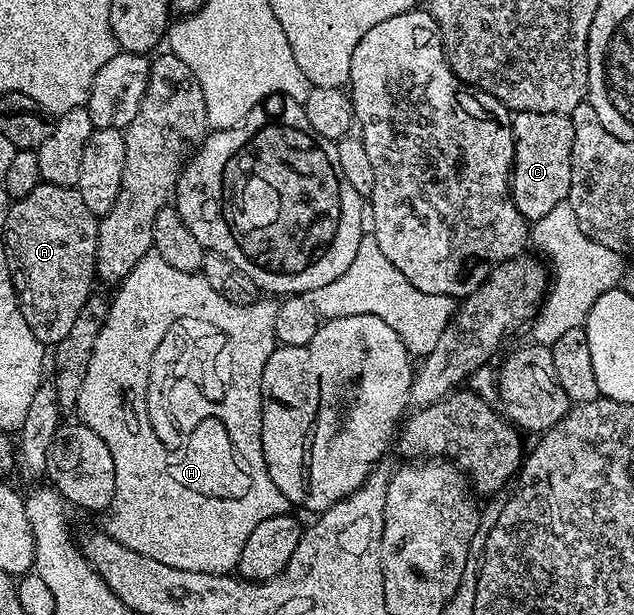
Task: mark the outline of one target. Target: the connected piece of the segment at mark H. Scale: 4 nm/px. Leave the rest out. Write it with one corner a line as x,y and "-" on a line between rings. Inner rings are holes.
151,250
145,254
131,269
131,273
125,278
124,283
116,288
117,296
112,296
107,313
107,321
99,329
99,337
95,341
95,349
91,353
91,365
87,365
87,377
83,377
81,392
77,398
75,408
80,422
85,423
95,431
106,442
110,449
110,460
115,465
115,497
113,505
108,512
109,520
103,524
103,530
119,545
131,549
135,553
143,553
147,557
155,557
155,561
163,561
163,565
171,565
175,569
187,569
188,571
202,571
203,573
215,573
224,575
232,572
236,568
239,557
243,553
243,545
247,545
247,537
251,537
251,532
255,530
255,525
259,521
267,521
267,517
284,515
290,510
291,504
283,493
271,481
271,475
267,473
267,465
263,457
263,437
261,436
261,378
263,369
271,357
275,346
273,338
273,322
275,321
275,303
272,298
261,297
252,303
234,303
227,296
221,295
211,285
207,285
205,276
198,273
179,273
179,269
171,269
163,257
159,257
157,252
-
183,315
183,319
193,325
197,331
195,343
189,343
189,339
179,345
183,359
189,355
193,361
203,363
203,381
205,389
211,397
223,397
223,399
205,399
205,401
183,401
185,405
169,405
169,403
159,403
159,401
143,401
143,389
145,389
145,375
147,375
147,365
153,347
157,345
159,337
163,335
165,327
169,325
169,319
175,319

